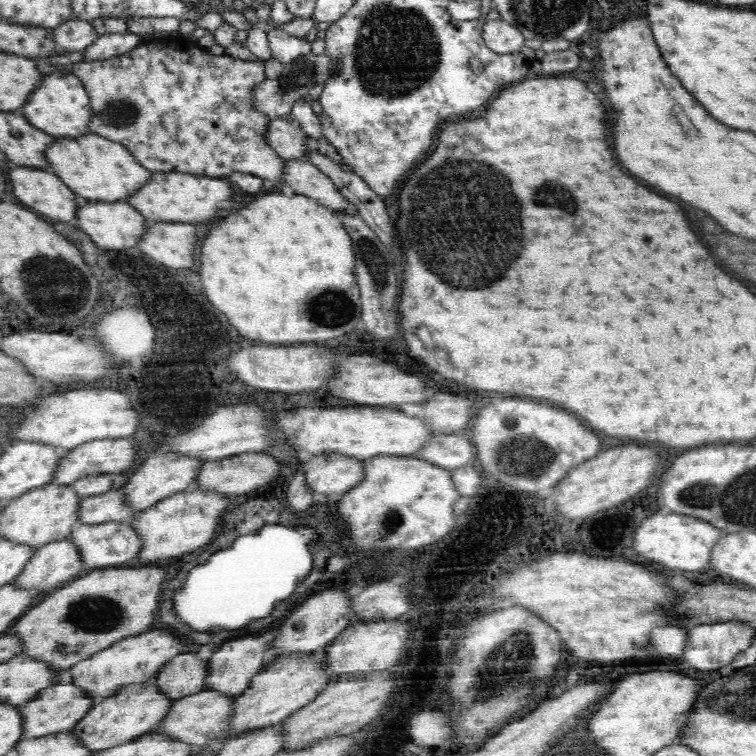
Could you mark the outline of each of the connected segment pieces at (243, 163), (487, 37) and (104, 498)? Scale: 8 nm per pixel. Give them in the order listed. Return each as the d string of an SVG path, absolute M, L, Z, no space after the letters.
M180 34L173 37L144 40L140 46L122 56L115 56L108 60L84 60L81 63L70 64L60 69L79 76L84 82L84 87L88 90L88 95L92 97L92 106L95 113L91 122L93 132L126 146L132 152L132 155L140 161L140 164L143 164L146 168L150 168L155 172L198 175L210 177L211 179L226 178L235 172L243 172L244 174L254 174L263 179L270 179L275 184L281 183L283 186L287 184L287 161L276 153L270 140L268 140L267 134L272 119L264 113L264 109L260 109L260 102L258 102L259 88L267 79L264 74L266 70L263 63L232 58L226 53L216 56L216 54L212 54L208 49L200 46L198 42L190 41L190 39Z
M500 18L484 23L483 39L494 52L505 55L519 51L526 38L516 25Z
M110 489L101 495L80 497L76 512L77 524L95 525L103 522L121 521L131 516L120 502L120 490Z

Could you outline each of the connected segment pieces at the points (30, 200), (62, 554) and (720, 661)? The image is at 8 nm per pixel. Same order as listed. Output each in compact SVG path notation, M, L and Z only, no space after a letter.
M18 168L10 172L14 194L24 206L60 222L80 220L80 197L54 172Z
M66 538L34 549L16 579L10 583L17 592L54 592L82 572L80 555Z
M738 623L700 625L686 634L682 664L694 670L718 670L751 646L752 628Z

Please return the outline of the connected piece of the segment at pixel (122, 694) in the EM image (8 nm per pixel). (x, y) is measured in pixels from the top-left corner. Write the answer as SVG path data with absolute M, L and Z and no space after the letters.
M153 680L120 687L114 696L91 705L85 716L74 726L72 736L76 736L74 739L86 751L107 751L152 732L165 716L165 712L168 712L171 703L158 693Z

